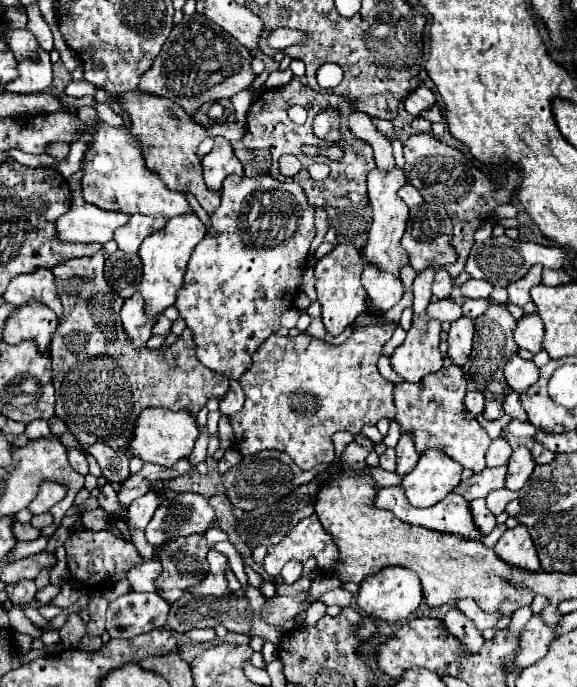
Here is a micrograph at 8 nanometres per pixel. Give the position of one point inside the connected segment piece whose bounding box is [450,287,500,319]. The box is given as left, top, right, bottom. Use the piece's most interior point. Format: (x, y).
(472, 308)

